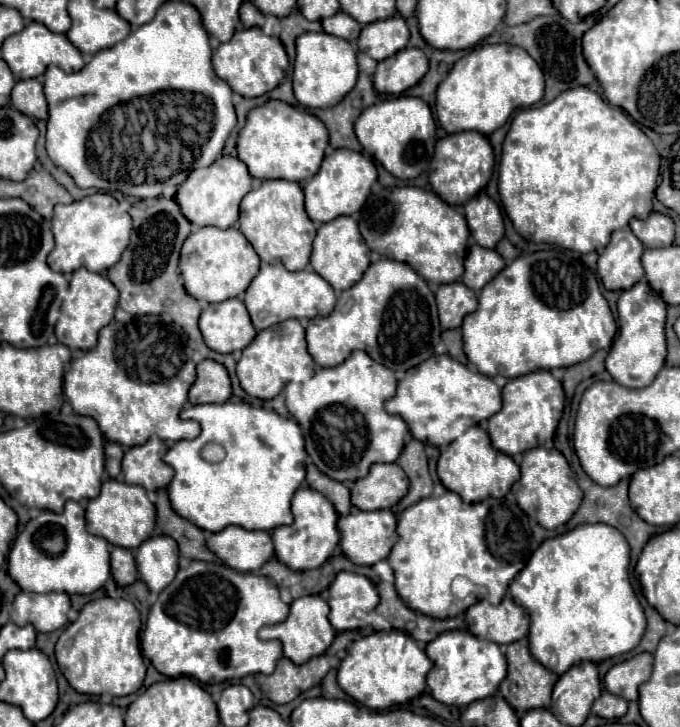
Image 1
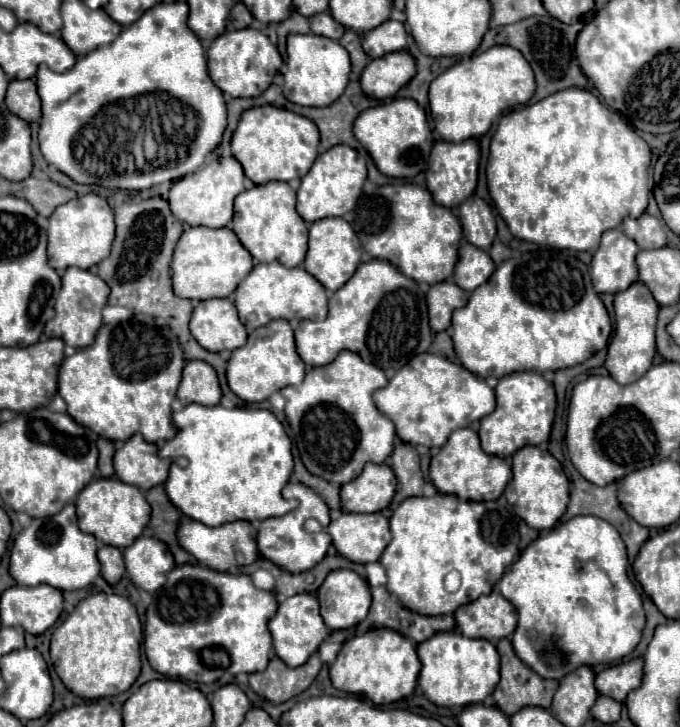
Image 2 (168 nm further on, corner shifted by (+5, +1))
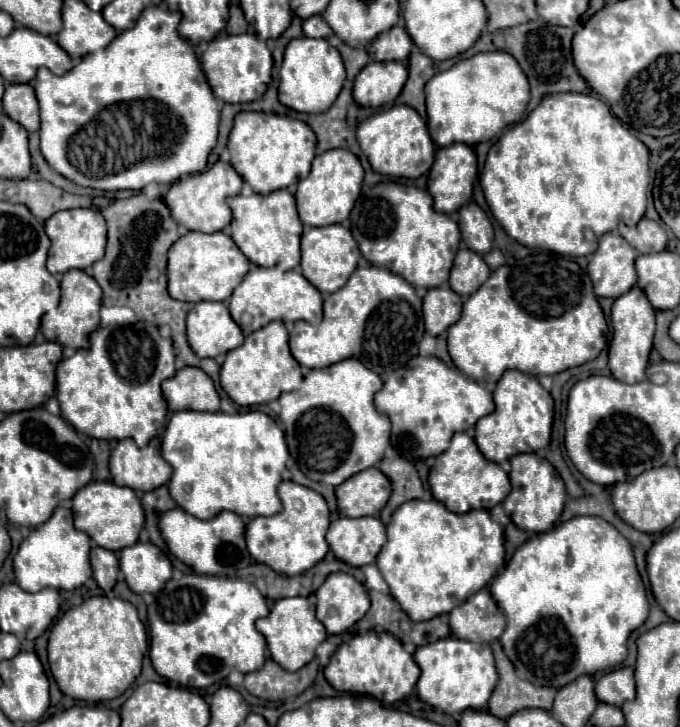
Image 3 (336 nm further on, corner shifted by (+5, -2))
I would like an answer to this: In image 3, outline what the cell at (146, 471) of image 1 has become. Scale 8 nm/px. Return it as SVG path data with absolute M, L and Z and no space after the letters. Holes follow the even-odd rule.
M126 438L112 450L110 474L118 486L148 492L170 480L172 466L160 456L158 438L154 438L146 448L138 448L132 438Z

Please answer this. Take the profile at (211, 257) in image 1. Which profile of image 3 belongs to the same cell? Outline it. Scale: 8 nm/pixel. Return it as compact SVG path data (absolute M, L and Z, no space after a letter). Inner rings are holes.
M188 232L172 244L168 252L168 292L174 300L202 302L202 300L228 300L234 288L248 274L250 262L238 250L234 240L224 232L204 234Z

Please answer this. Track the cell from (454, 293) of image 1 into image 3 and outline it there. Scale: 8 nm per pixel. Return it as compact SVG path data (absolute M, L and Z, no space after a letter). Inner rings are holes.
M430 288L424 296L424 324L430 336L442 334L452 326L462 312L462 298L450 288Z

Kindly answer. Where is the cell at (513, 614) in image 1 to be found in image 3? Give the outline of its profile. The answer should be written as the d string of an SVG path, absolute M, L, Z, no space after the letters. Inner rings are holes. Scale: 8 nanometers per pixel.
M488 588L470 596L450 612L450 628L456 638L470 642L498 640L506 628L506 618Z

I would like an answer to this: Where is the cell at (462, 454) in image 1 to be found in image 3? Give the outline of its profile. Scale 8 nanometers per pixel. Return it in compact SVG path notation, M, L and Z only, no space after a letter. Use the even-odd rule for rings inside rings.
M458 432L452 436L448 450L436 456L436 464L430 470L430 488L436 500L440 500L452 512L468 512L472 510L490 510L500 504L506 494L510 494L510 480L508 474L496 464L486 460L474 438L466 432Z

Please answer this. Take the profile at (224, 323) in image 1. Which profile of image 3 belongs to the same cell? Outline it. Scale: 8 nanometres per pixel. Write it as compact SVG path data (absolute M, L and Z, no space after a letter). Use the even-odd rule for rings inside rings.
M198 302L186 320L190 348L202 358L216 358L242 346L244 334L224 302Z

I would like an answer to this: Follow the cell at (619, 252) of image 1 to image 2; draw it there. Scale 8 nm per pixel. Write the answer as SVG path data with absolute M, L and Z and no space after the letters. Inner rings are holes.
M620 229L606 231L602 235L602 243L590 263L590 275L592 275L594 289L598 293L618 293L618 291L624 291L626 287L630 287L634 281L638 281L638 269L634 263L636 253L638 253L638 245L630 237L626 237Z

